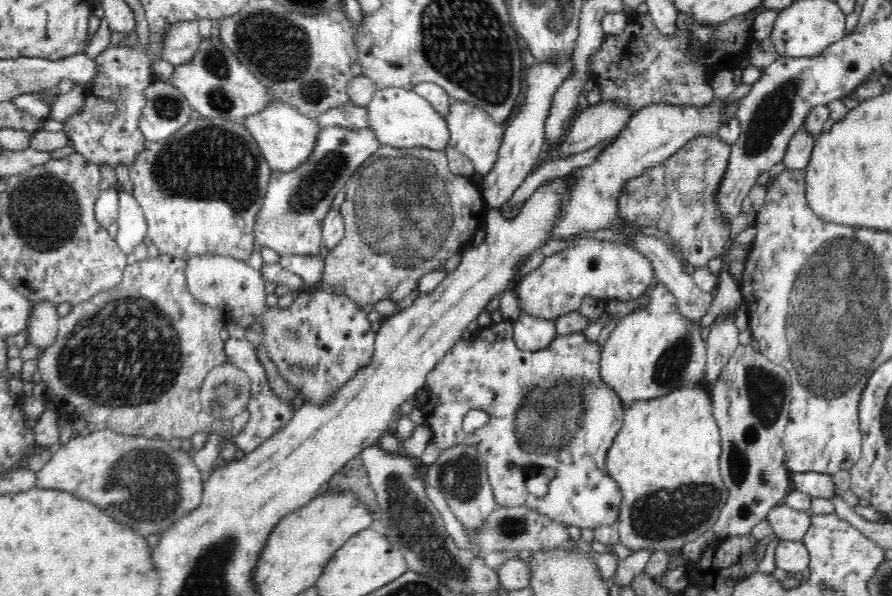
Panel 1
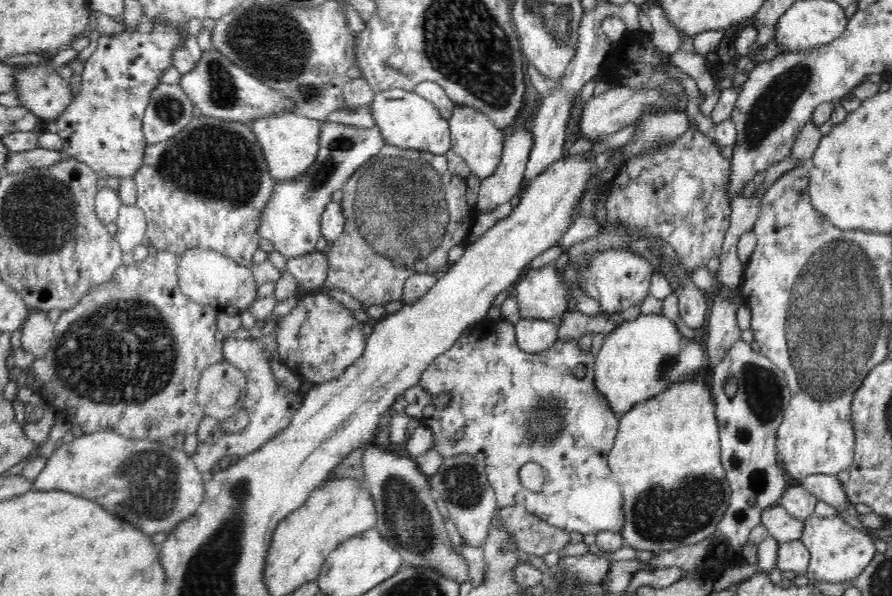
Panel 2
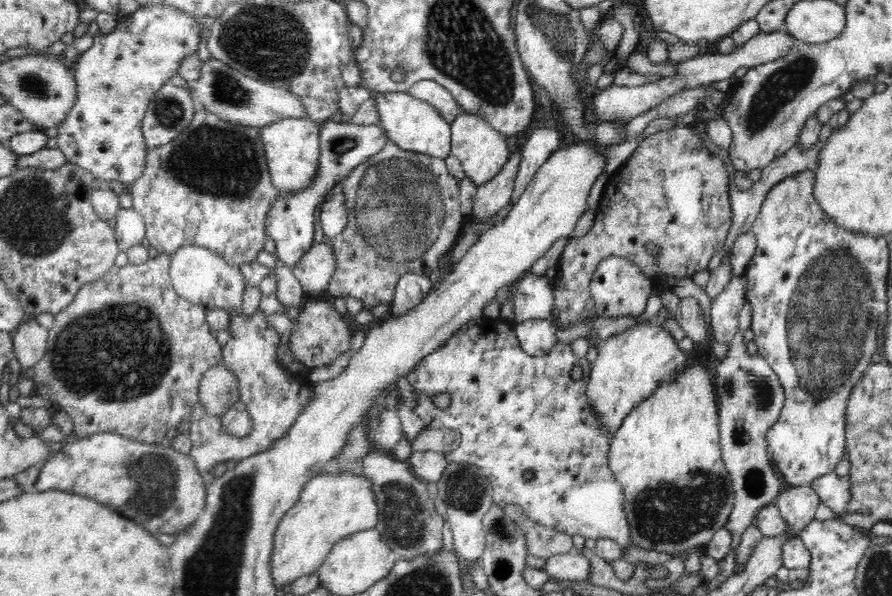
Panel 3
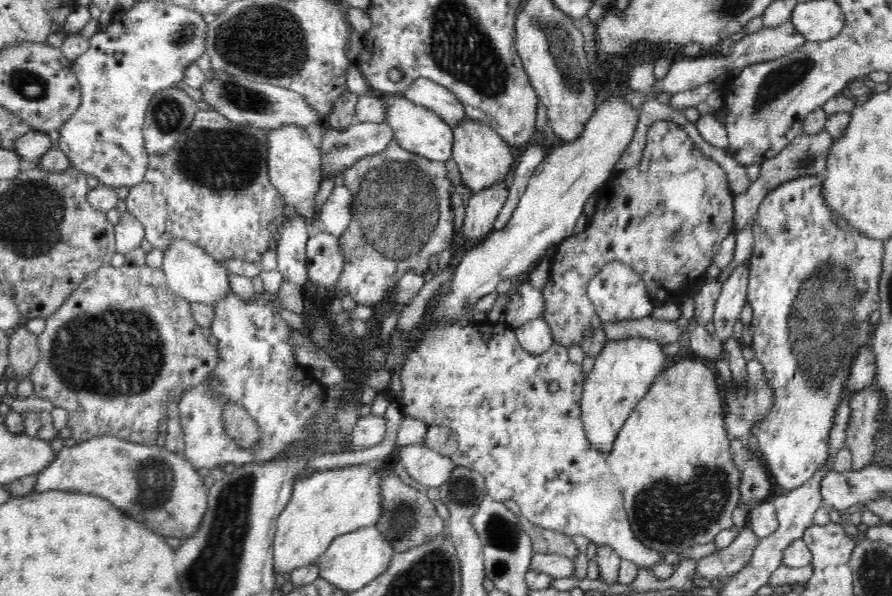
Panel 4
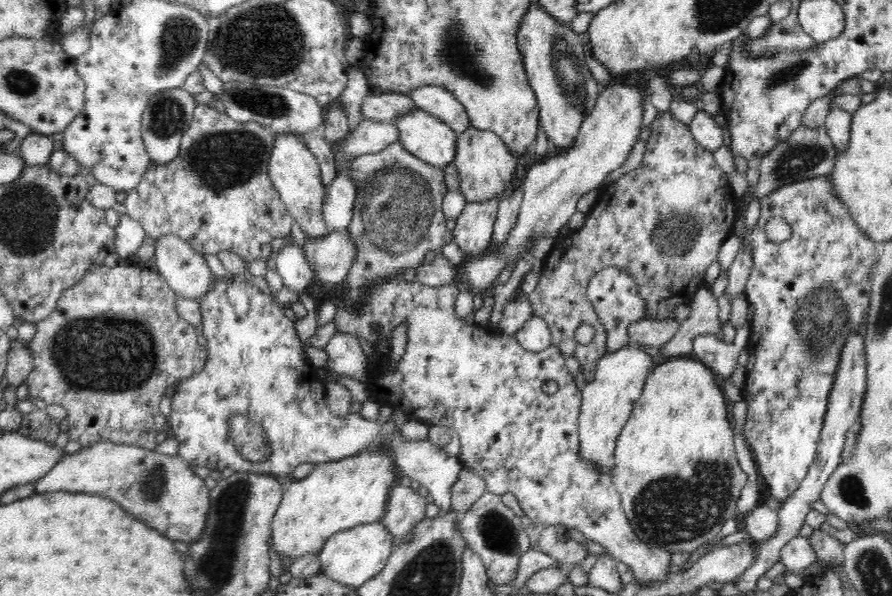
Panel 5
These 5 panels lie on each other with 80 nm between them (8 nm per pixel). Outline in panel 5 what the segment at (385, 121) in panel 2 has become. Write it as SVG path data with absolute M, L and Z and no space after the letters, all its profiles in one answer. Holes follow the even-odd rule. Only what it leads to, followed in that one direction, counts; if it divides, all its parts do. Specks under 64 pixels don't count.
M416 108L401 114L394 123L399 130L398 141L415 158L443 171L454 162L457 133L440 119Z

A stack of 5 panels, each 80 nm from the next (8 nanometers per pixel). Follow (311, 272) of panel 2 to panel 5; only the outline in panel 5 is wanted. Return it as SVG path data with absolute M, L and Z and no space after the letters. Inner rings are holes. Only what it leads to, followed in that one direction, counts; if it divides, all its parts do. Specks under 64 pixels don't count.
M347 230L331 231L324 237L307 239L304 249L308 264L315 274L315 279L328 284L338 284L343 282L356 258L357 246L350 240Z

